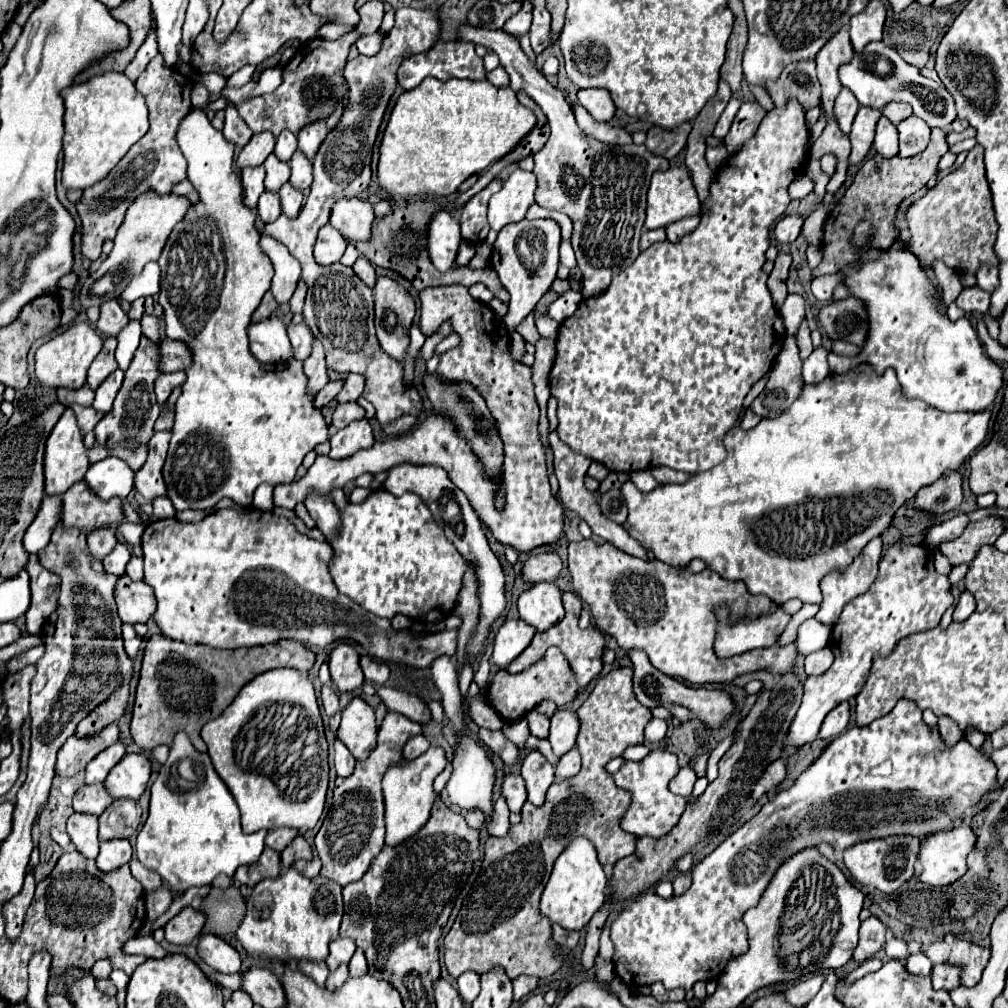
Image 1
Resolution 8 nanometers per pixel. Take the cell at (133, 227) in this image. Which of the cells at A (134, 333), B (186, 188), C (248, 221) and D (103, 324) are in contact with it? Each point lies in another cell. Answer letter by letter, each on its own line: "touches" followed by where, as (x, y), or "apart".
A: apart
B: touches (181, 196)
C: touches (171, 231)
D: touches (107, 299)

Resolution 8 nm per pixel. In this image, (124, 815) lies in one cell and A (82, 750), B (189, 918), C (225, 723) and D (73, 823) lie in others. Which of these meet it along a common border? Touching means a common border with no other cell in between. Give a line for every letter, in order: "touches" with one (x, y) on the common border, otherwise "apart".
A: apart
B: apart
C: apart
D: touches (98, 829)

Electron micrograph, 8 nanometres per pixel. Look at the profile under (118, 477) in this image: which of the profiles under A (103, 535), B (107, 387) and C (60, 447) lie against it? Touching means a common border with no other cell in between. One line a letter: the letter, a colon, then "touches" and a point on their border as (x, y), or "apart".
A: apart
B: apart
C: touches (86, 472)

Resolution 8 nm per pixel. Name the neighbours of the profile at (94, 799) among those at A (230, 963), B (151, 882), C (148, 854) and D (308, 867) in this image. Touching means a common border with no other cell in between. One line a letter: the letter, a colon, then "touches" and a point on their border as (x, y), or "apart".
A: apart
B: apart
C: apart
D: apart

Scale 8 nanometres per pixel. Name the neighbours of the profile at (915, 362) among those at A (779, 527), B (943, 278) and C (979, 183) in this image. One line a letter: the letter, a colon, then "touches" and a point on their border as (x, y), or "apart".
A: touches (903, 391)
B: touches (939, 293)
C: touches (915, 255)

